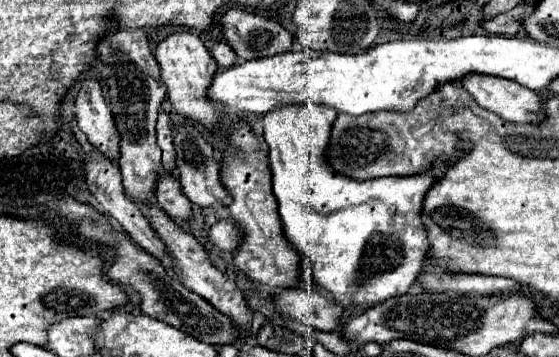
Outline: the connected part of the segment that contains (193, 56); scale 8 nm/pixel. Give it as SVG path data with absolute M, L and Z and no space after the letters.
M185 30L171 32L155 48L155 58L161 66L161 80L167 86L167 96L169 96L173 108L183 116L189 116L189 118L205 124L207 128L217 128L219 118L221 118L221 108L217 104L211 104L205 94L211 84L211 78L217 70L217 62L207 52L201 38L191 32L185 32Z

